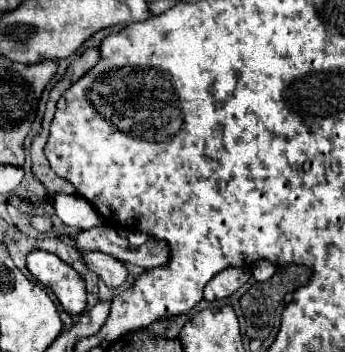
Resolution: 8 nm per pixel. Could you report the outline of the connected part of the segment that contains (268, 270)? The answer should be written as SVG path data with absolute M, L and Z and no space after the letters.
M263 259L263 261L257 261L257 263L255 263L255 267L251 269L251 273L253 273L253 277L255 277L257 281L265 281L265 279L269 279L269 277L275 273L275 265L273 265L271 261Z

